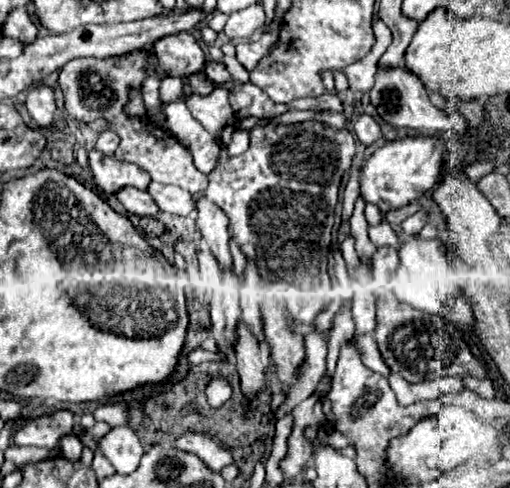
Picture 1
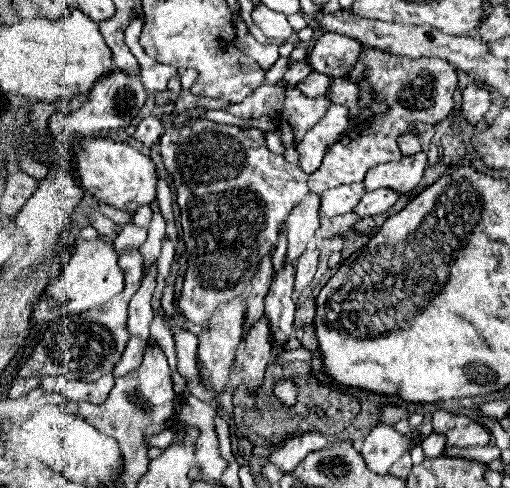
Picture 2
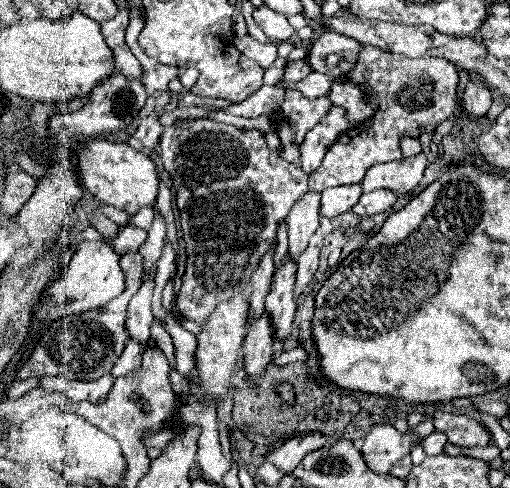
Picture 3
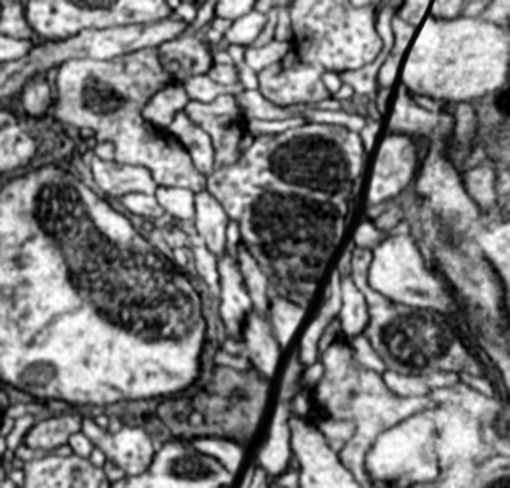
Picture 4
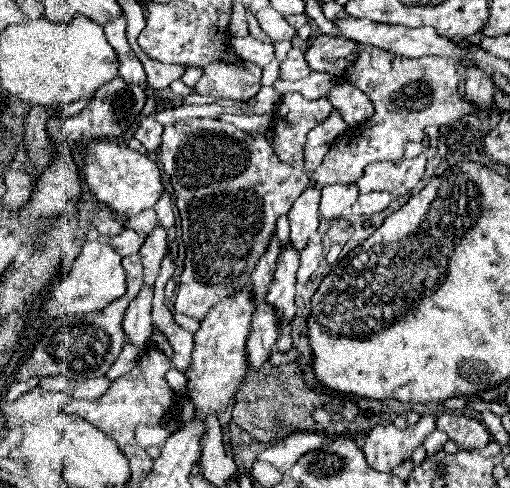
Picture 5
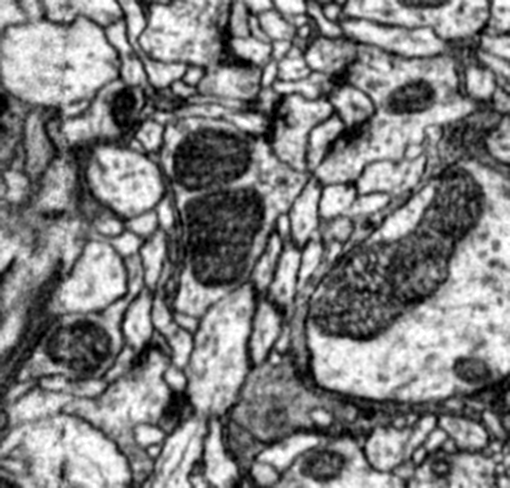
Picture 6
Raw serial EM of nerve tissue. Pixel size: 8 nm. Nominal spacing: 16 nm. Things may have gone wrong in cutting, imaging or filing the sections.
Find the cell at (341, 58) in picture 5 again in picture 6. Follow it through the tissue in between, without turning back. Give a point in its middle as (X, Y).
(324, 56)

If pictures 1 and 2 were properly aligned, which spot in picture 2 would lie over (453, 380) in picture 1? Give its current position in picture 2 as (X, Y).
(50, 380)

